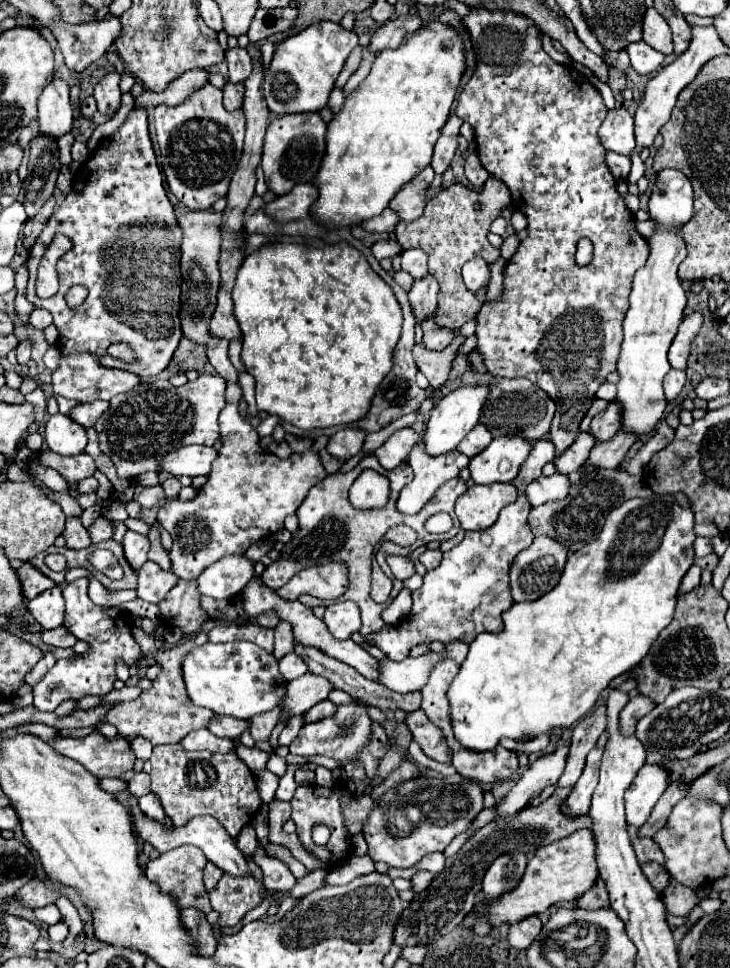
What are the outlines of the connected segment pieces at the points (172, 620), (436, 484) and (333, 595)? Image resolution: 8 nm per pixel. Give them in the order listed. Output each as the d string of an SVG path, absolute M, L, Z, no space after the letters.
M180 580L166 598L158 602L158 608L162 624L166 628L180 628L184 636L200 632L208 620L206 612L200 608L198 582Z
M424 434L422 440L410 450L408 464L414 470L414 480L400 492L398 498L398 510L404 514L416 514L430 498L432 494L448 480L456 478L462 468L466 468L470 462L468 456L460 454L458 450L450 450L446 454L440 454L438 458L426 454L424 450Z
M330 561L322 566L310 566L300 570L286 586L274 590L280 598L296 600L300 594L312 594L322 600L336 600L349 585L348 569L343 562Z

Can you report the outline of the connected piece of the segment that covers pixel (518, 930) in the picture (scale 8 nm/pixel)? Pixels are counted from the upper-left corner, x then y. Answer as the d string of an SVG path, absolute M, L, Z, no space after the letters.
M530 916L526 920L510 924L508 944L516 950L526 950L532 944L532 940L540 934L540 930L542 930L542 922L538 916Z

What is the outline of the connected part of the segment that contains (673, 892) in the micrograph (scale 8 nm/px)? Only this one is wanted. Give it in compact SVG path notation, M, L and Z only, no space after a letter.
M670 880L670 886L662 892L662 900L668 908L668 914L676 916L686 916L700 902L694 890L678 884L676 880Z

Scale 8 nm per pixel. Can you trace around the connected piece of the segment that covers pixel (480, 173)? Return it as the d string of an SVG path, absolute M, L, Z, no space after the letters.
M470 152L470 156L468 156L466 162L464 162L464 168L466 168L466 178L470 180L470 184L472 184L474 188L482 188L484 182L486 182L486 178L490 176L490 174L482 168L480 158L478 158L476 152Z

